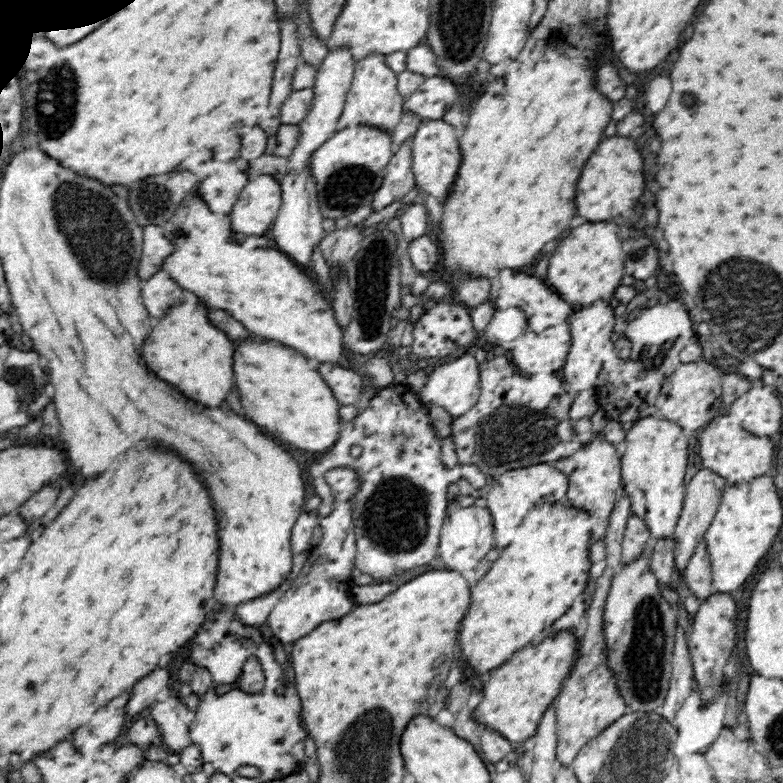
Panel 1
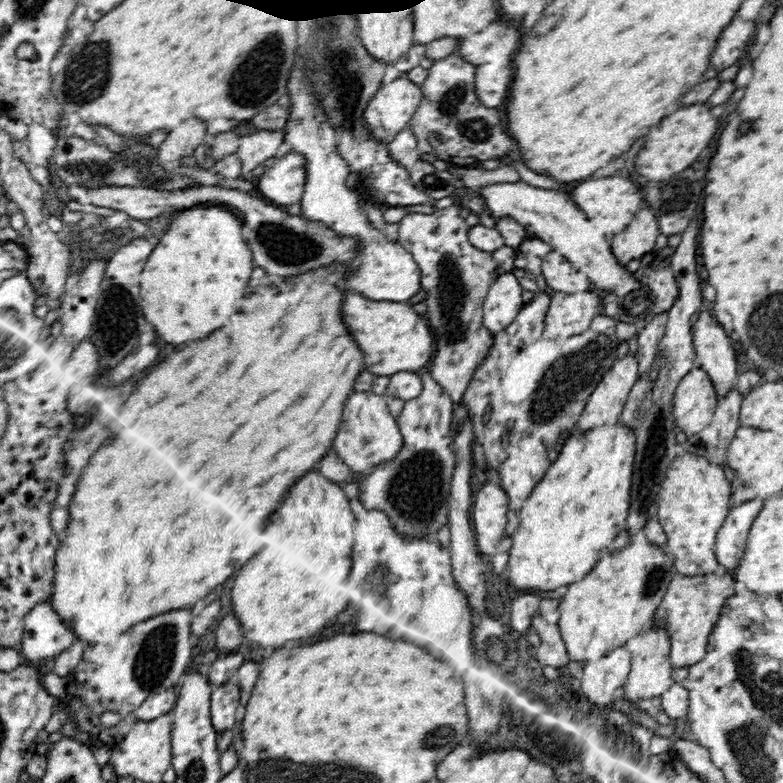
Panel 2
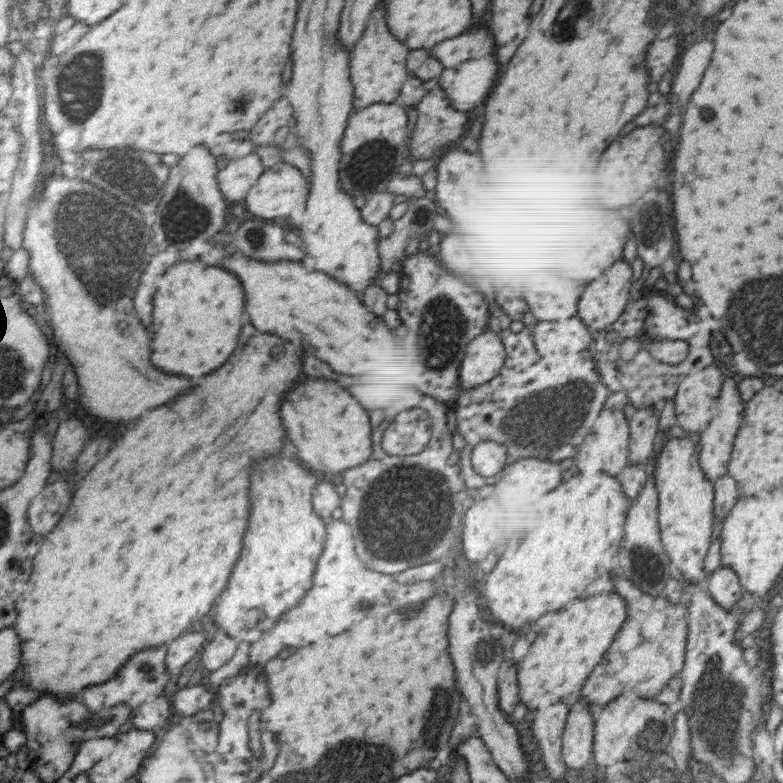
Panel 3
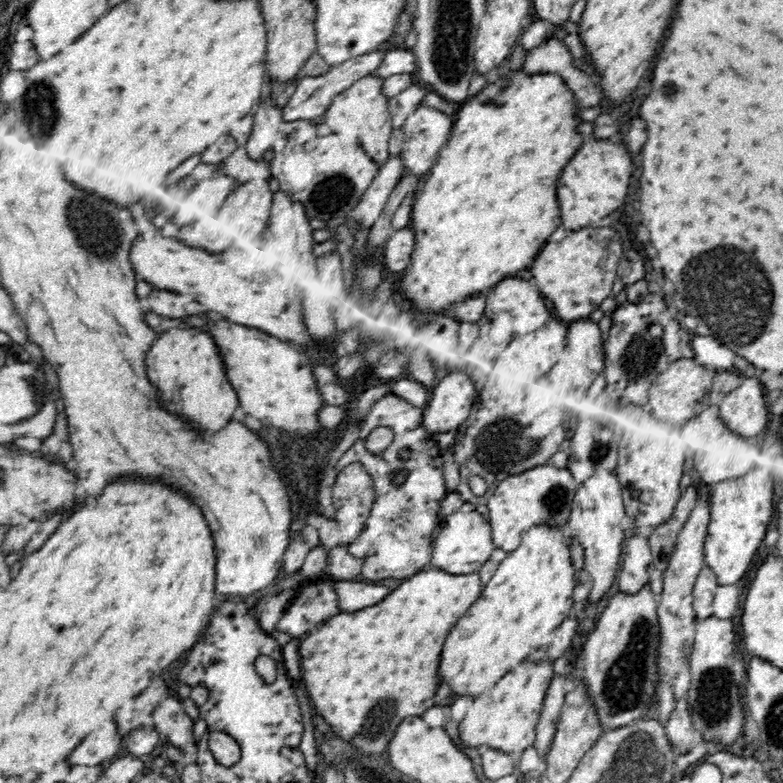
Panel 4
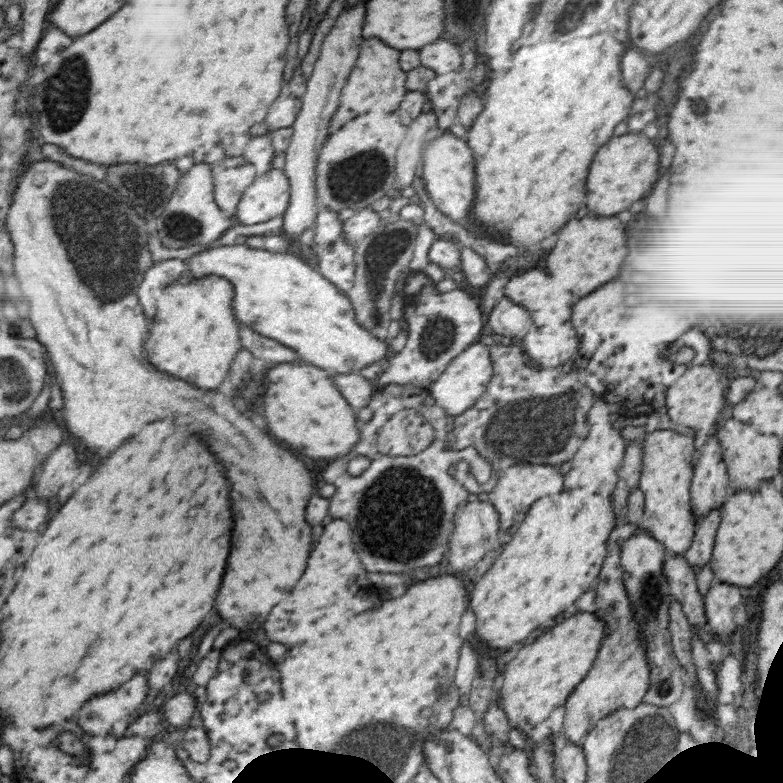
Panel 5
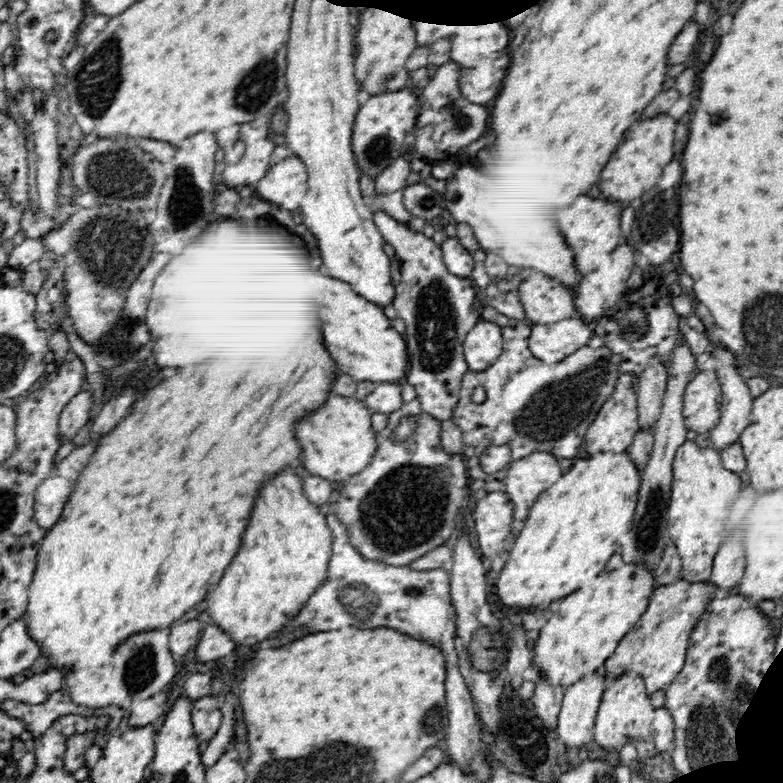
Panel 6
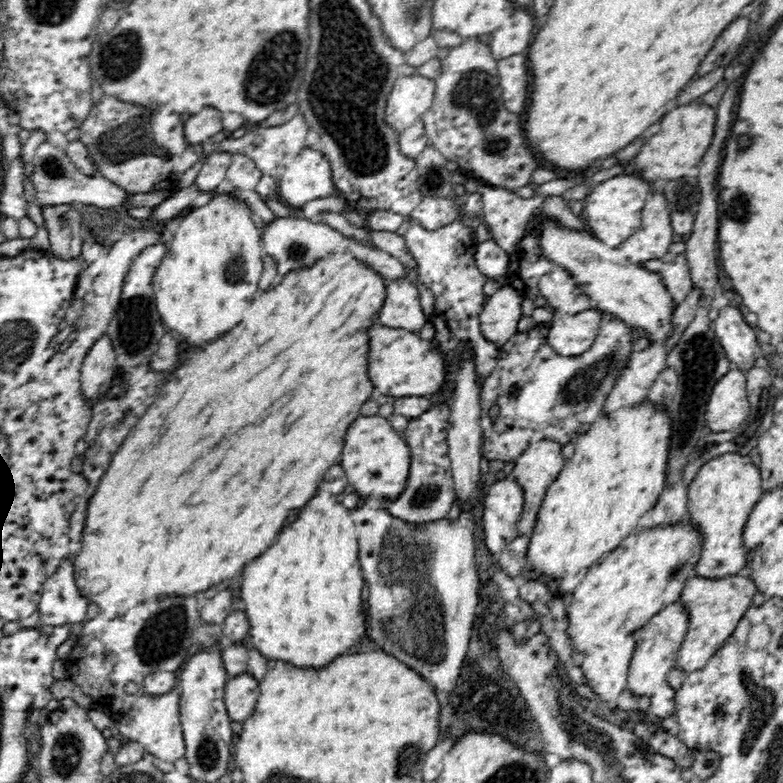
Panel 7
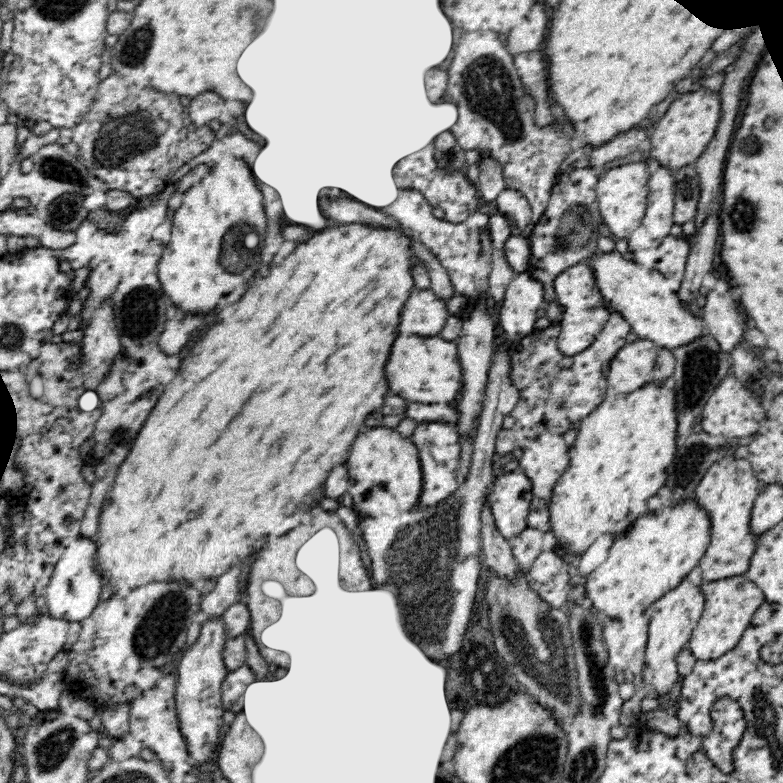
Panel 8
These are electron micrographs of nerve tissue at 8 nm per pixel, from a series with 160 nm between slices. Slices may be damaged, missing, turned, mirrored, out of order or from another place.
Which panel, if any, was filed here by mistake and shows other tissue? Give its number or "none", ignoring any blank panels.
none

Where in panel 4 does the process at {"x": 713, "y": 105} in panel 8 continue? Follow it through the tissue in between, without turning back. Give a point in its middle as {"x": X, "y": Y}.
{"x": 595, "y": 184}

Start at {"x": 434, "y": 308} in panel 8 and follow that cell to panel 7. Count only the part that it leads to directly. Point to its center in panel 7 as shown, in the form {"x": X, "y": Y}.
{"x": 403, "y": 307}

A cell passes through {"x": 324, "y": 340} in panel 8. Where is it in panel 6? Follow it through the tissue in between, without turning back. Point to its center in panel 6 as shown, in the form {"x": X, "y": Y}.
{"x": 161, "y": 509}

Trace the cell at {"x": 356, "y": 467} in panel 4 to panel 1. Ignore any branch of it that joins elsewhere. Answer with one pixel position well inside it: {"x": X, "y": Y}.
{"x": 321, "y": 593}

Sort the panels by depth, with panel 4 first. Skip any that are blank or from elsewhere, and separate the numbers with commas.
4, 1, 5, 3, 6, 2, 7, 8

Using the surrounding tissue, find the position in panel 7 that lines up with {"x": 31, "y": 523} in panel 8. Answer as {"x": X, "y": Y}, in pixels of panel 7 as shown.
{"x": 29, "y": 525}

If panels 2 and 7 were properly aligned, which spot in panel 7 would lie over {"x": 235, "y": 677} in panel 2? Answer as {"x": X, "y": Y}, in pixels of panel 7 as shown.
{"x": 242, "y": 679}

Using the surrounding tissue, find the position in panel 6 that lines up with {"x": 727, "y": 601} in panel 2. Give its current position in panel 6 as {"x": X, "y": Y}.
{"x": 724, "y": 609}

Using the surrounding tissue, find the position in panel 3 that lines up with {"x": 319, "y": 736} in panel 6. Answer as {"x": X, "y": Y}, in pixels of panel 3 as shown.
{"x": 327, "y": 745}

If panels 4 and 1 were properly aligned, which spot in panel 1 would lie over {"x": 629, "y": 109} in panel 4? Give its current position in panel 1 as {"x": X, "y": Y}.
{"x": 634, "y": 111}

